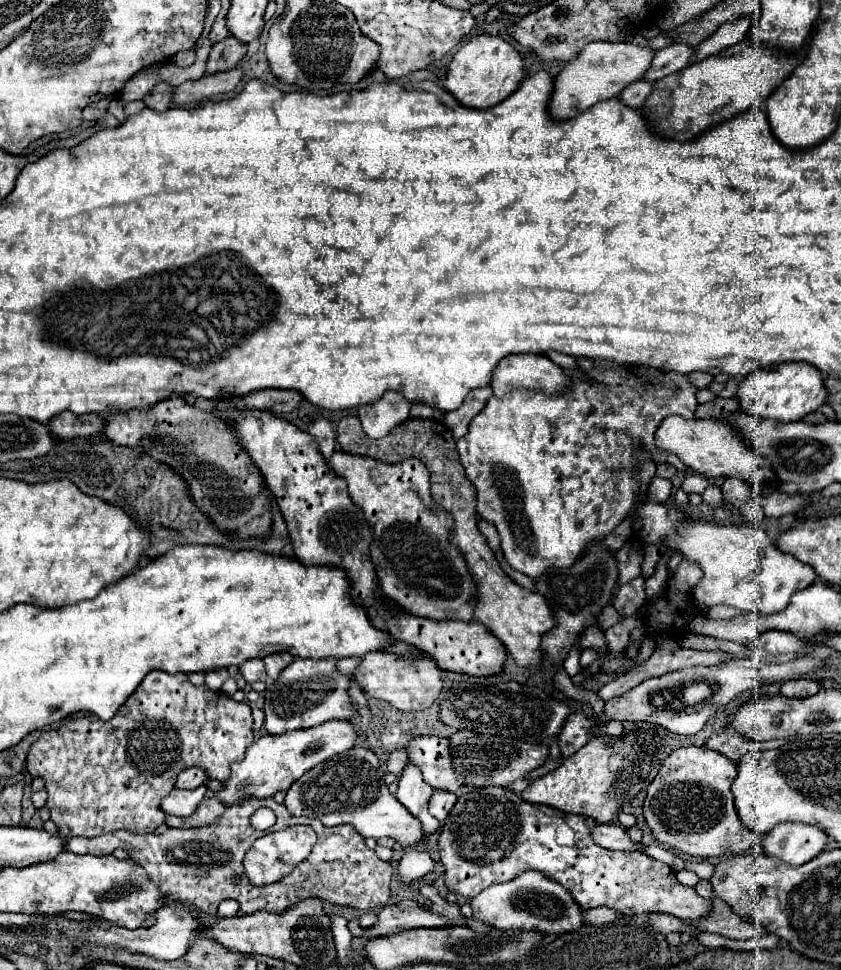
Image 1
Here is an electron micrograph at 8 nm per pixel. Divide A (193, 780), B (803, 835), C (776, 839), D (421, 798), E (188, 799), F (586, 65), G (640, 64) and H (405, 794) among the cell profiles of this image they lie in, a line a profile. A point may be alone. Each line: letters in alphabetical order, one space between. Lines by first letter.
A
B C
D H
E
F G

